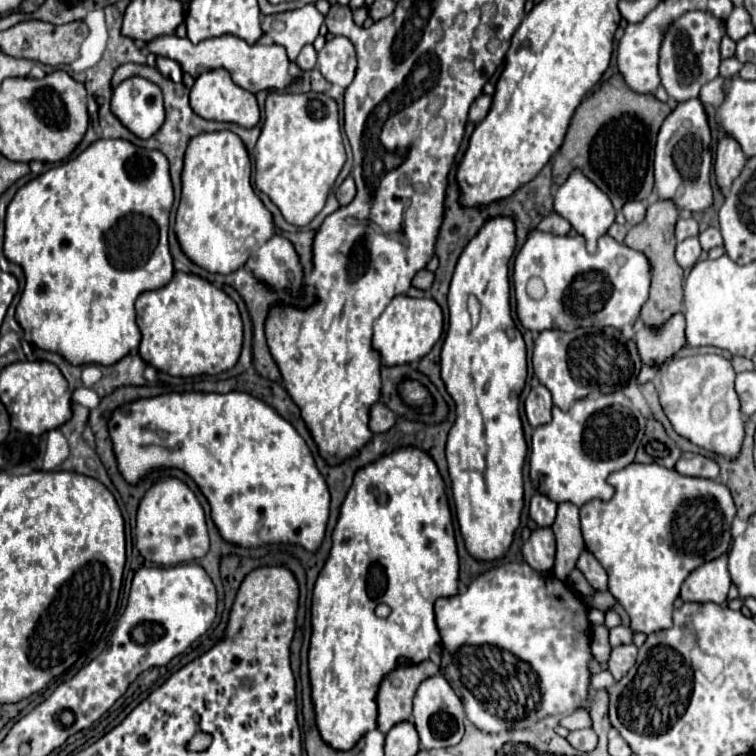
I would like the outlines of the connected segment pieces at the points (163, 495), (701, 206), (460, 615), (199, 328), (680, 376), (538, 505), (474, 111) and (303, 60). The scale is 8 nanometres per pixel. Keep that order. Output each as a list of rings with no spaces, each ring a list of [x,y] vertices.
[[[157,478],[143,494],[137,510],[137,550],[149,562],[173,566],[204,557],[210,548],[210,539],[203,506],[197,496],[179,478]]]
[[[693,98],[675,106],[665,118],[655,146],[655,188],[661,200],[673,200],[681,212],[701,212],[713,202],[711,190],[711,132],[703,104]]]
[[[507,562],[501,564],[497,568],[489,568],[487,572],[479,574],[477,578],[471,580],[471,584],[463,590],[457,592],[457,596],[447,596],[447,598],[439,598],[435,602],[435,622],[441,634],[441,672],[443,676],[449,680],[451,688],[457,692],[457,696],[463,702],[465,714],[467,718],[473,722],[473,726],[477,726],[481,732],[499,732],[505,730],[507,726],[511,726],[513,722],[521,720],[521,728],[527,728],[543,718],[555,716],[555,714],[571,714],[575,710],[579,710],[587,696],[589,696],[589,680],[591,680],[591,672],[589,672],[589,662],[593,660],[591,654],[591,638],[589,638],[589,620],[587,620],[587,606],[583,606],[583,600],[579,594],[575,594],[571,584],[561,584],[561,580],[553,580],[553,574],[541,574],[537,570],[533,570],[527,562]]]
[[[175,272],[173,280],[151,292],[143,292],[137,302],[137,326],[141,330],[141,358],[159,372],[177,378],[221,374],[231,370],[241,352],[243,322],[237,304],[211,282]]]
[[[693,354],[671,360],[661,368],[657,378],[659,404],[675,432],[695,446],[717,456],[735,460],[745,438],[745,420],[735,392],[735,370],[731,362],[719,354]]]
[[[535,494],[531,498],[529,514],[539,526],[551,526],[555,520],[555,514],[557,514],[557,504],[553,504],[553,500],[549,500],[549,496]]]
[[[481,94],[481,96],[479,96],[473,104],[471,104],[471,110],[469,110],[469,120],[471,120],[473,124],[479,124],[479,122],[487,116],[489,106],[491,106],[491,96]]]
[[[309,44],[309,46],[305,46],[301,52],[299,52],[299,56],[297,56],[297,66],[301,68],[301,70],[311,70],[313,66],[315,66],[315,62],[317,62],[317,52],[315,52],[315,48]]]

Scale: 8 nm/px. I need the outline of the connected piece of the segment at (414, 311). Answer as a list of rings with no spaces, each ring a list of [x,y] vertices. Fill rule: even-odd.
[[[395,296],[385,308],[385,312],[375,320],[373,350],[379,352],[383,366],[403,366],[419,362],[425,354],[429,354],[433,344],[439,340],[441,330],[443,330],[443,314],[435,300]]]

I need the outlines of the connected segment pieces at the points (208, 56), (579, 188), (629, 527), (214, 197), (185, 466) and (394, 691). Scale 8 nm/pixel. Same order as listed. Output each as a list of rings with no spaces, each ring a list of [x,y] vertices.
[[[175,34],[171,36],[159,36],[151,42],[147,42],[147,50],[153,52],[155,56],[165,56],[171,60],[177,60],[177,64],[181,64],[181,70],[191,74],[193,78],[197,78],[199,74],[213,70],[213,68],[225,68],[229,70],[233,82],[249,92],[259,92],[259,90],[283,90],[287,84],[291,84],[295,78],[291,78],[291,74],[287,72],[289,68],[289,58],[285,54],[285,48],[271,44],[271,46],[263,46],[263,44],[247,44],[237,36],[219,36],[219,38],[209,38],[209,40],[201,40],[197,46],[189,40],[189,38],[179,38]]]
[[[573,170],[569,178],[559,186],[557,194],[553,196],[553,204],[555,204],[555,212],[567,218],[571,226],[577,230],[577,234],[585,236],[589,252],[597,250],[597,240],[603,234],[607,234],[609,226],[615,222],[615,208],[609,196],[605,196],[605,192],[601,192],[581,170]]]
[[[637,462],[627,464],[617,472],[611,472],[607,482],[615,488],[615,496],[609,502],[589,500],[581,506],[581,532],[585,546],[605,568],[609,576],[609,592],[629,614],[633,632],[651,634],[657,630],[671,628],[673,602],[679,596],[679,588],[685,576],[697,566],[729,550],[731,522],[735,518],[735,504],[731,492],[727,486],[715,480],[681,476],[675,470],[663,468],[659,464]]]
[[[229,132],[197,134],[184,155],[181,202],[175,218],[175,234],[185,256],[197,266],[229,274],[241,268],[251,250],[275,234],[271,212],[251,188],[251,162],[243,140]]]
[[[185,392],[185,394],[163,394],[157,398],[143,398],[137,400],[133,404],[125,406],[125,412],[121,408],[121,412],[113,412],[113,418],[109,422],[109,432],[111,432],[111,440],[113,440],[113,448],[117,454],[117,462],[119,462],[119,470],[125,476],[125,480],[129,484],[135,484],[141,480],[141,476],[145,476],[149,470],[153,468],[181,468],[183,472],[187,472],[197,486],[201,488],[201,492],[207,496],[209,504],[211,504],[211,516],[213,522],[219,528],[219,534],[233,542],[233,544],[241,544],[241,546],[261,546],[261,544],[271,544],[271,542],[293,542],[293,544],[301,544],[307,550],[317,550],[323,536],[325,536],[325,524],[329,518],[329,490],[325,484],[325,478],[321,476],[321,472],[315,466],[313,454],[309,450],[309,446],[305,444],[305,440],[297,434],[297,430],[285,420],[281,418],[269,404],[265,404],[263,400],[253,398],[251,394],[245,392],[229,392],[229,394],[201,394],[201,392]]]
[[[401,658],[397,668],[381,680],[375,702],[379,710],[377,728],[383,734],[387,734],[395,724],[411,718],[411,702],[415,690],[423,680],[435,676],[437,672],[437,660],[423,660],[421,664],[411,664],[405,658]]]

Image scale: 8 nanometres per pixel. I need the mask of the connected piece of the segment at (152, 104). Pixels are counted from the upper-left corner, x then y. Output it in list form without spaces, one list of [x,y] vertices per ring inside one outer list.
[[[133,76],[123,80],[111,98],[111,112],[139,138],[149,138],[165,120],[163,96],[157,84]]]

